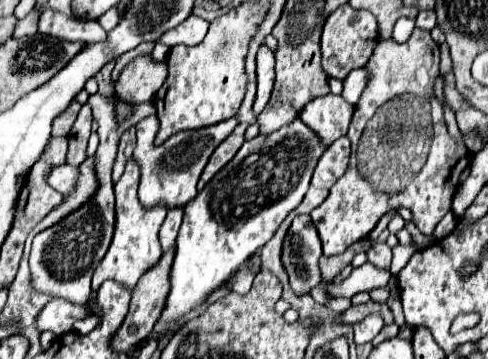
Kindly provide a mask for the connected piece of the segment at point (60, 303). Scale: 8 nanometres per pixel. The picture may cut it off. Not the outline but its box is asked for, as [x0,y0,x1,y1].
[36,298,90,336]

